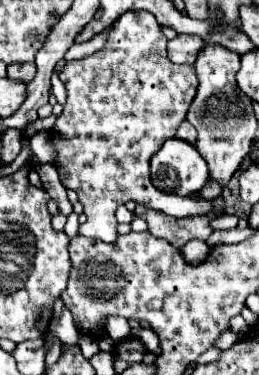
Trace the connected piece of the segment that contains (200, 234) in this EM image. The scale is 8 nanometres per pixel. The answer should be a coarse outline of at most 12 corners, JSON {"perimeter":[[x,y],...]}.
{"perimeter":[[146,206],[134,214],[150,234],[178,250],[192,238],[208,240],[210,216],[170,218]]}

